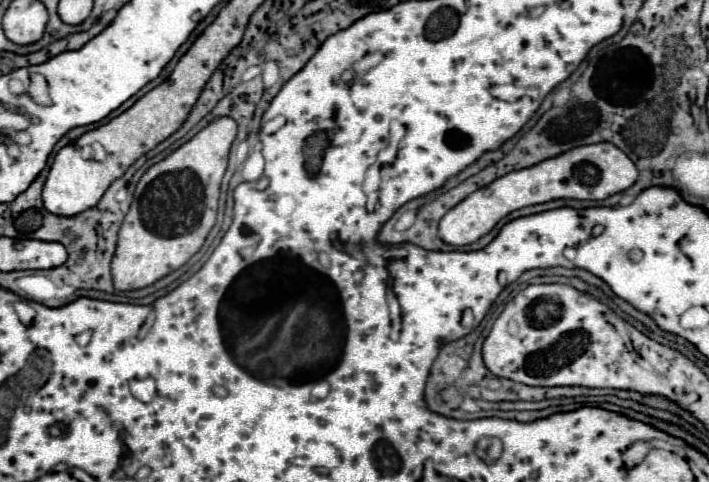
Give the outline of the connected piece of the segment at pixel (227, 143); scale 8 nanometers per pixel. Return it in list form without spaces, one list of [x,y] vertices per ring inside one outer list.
[[[214,119],[164,161],[152,165],[140,179],[132,207],[124,217],[112,259],[112,279],[118,291],[142,289],[180,269],[204,245],[216,223],[220,183],[228,153],[236,139],[236,121]]]

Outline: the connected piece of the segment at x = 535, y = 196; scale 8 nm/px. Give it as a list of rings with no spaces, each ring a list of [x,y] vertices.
[[[596,143],[570,149],[558,157],[546,159],[530,169],[520,169],[498,177],[488,187],[482,187],[452,207],[440,221],[440,239],[448,245],[462,247],[478,241],[482,235],[490,233],[500,219],[510,215],[516,209],[548,203],[554,199],[592,199],[602,201],[610,195],[630,189],[638,179],[638,169],[632,159],[622,153],[616,145]]]

